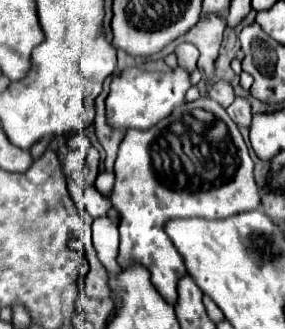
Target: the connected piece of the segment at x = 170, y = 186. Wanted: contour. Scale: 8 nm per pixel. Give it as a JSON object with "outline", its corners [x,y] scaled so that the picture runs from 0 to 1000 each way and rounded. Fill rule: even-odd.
{"outline":[[[698,298],[670,316],[621,322],[572,371],[558,371],[530,395],[446,395],[404,492],[411,547],[396,584],[382,590],[396,632],[425,657],[425,742],[411,772],[418,809],[453,815],[460,802],[488,802],[516,815],[544,881],[572,900],[572,912],[586,912],[586,924],[614,930],[621,857],[642,839],[656,839],[656,815],[642,809],[642,784],[628,778],[621,754],[586,717],[579,681],[614,663],[782,669],[846,644],[895,638],[916,623],[916,593],[888,517],[888,486],[874,480],[867,444],[832,377],[796,353],[789,328],[775,328],[740,298]]]}

